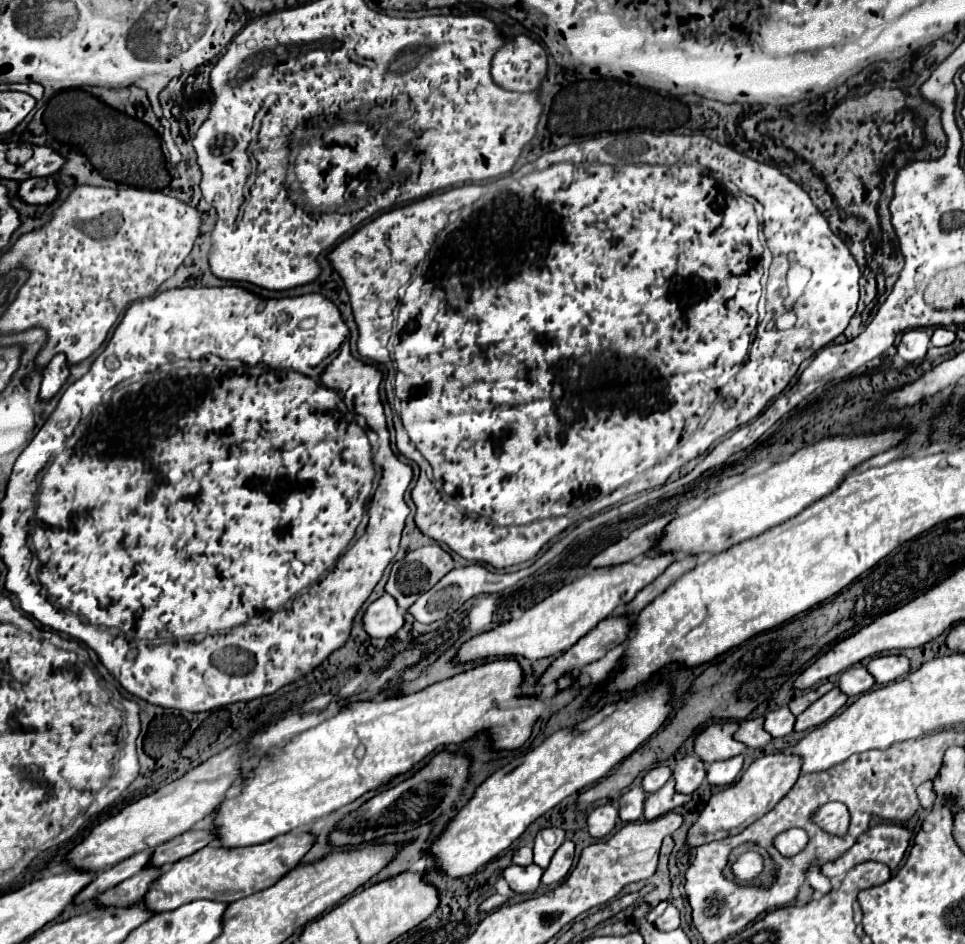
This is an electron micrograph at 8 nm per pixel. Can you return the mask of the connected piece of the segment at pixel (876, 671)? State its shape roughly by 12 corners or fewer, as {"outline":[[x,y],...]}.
{"outline":[[888,654],[868,662],[874,682],[884,686],[910,672],[906,656]]}

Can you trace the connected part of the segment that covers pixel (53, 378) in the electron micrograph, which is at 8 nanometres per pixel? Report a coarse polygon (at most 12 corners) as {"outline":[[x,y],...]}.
{"outline":[[56,354],[42,372],[40,400],[52,400],[68,380],[64,354]]}

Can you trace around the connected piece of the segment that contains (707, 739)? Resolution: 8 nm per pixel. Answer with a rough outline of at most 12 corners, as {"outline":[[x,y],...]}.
{"outline":[[716,722],[694,738],[696,756],[712,762],[742,754],[738,722]]}

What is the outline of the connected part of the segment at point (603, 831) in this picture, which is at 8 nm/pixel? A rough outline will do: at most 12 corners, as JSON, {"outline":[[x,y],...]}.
{"outline":[[598,806],[588,816],[592,838],[606,838],[614,830],[618,810]]}

